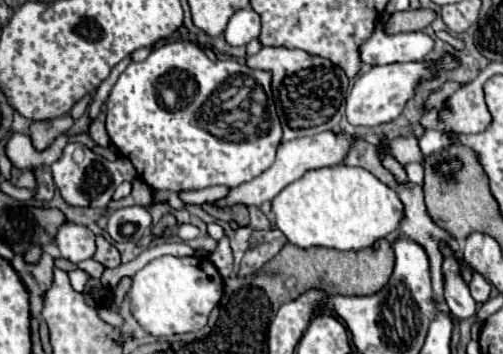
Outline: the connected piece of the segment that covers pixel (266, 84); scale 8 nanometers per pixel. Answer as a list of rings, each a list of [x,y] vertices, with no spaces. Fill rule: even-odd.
[[[178,41],[178,43],[164,43],[160,47],[156,47],[150,57],[146,61],[140,61],[140,63],[130,63],[126,67],[126,71],[118,77],[108,101],[106,101],[106,129],[108,129],[108,135],[114,143],[114,147],[132,161],[132,165],[136,167],[138,175],[152,187],[152,189],[166,189],[166,191],[190,191],[190,189],[204,189],[204,187],[210,187],[210,185],[228,185],[228,187],[238,187],[246,181],[252,181],[254,177],[258,177],[260,173],[264,173],[272,163],[274,163],[274,157],[276,157],[276,147],[280,145],[280,139],[282,139],[282,125],[280,125],[280,119],[276,115],[276,105],[274,105],[274,99],[272,99],[272,89],[270,89],[270,83],[272,83],[272,73],[270,71],[258,71],[258,69],[250,69],[246,63],[238,63],[234,59],[218,59],[218,61],[210,61],[206,57],[206,53],[202,49],[198,49],[194,43],[190,41]],[[256,87],[262,87],[264,91],[264,99],[258,99],[258,95],[254,95]],[[252,103],[260,103],[260,113],[258,117],[254,117],[254,113],[250,113],[250,105]]]

